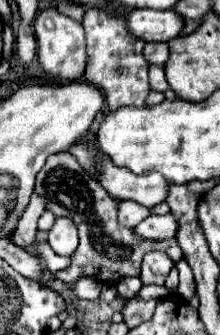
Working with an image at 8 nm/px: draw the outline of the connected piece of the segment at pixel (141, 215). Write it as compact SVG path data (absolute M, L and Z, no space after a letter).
M119 202L119 206L117 206L117 220L121 226L127 226L127 228L137 226L149 214L151 214L149 208L141 206L137 202Z

